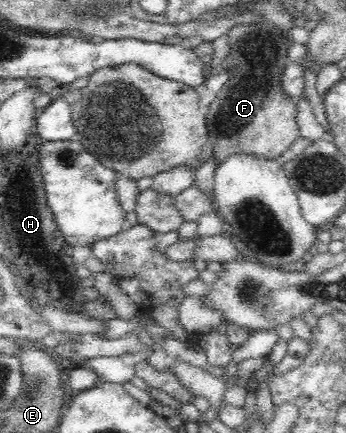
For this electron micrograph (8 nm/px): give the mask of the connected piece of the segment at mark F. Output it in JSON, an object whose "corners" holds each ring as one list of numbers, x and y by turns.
{"corners":[[268,21,236,24,228,30,229,52,224,58,224,60,228,60,228,66,223,69,228,73,228,80,224,82,218,98,210,105,208,118,205,118,209,139,216,143,213,151,218,160,218,166,233,153,240,151,279,160,280,155,287,151,297,139,301,138,300,127,298,127,298,100,286,95,281,84,286,65,290,62,288,49,291,42,292,38,288,35,288,31,283,32,281,28]]}

